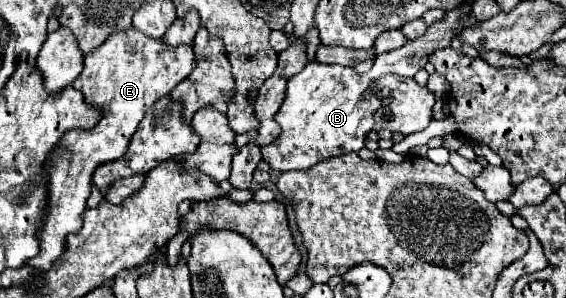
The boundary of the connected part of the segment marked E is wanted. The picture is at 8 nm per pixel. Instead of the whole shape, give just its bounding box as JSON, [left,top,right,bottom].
[28,27,194,271]

